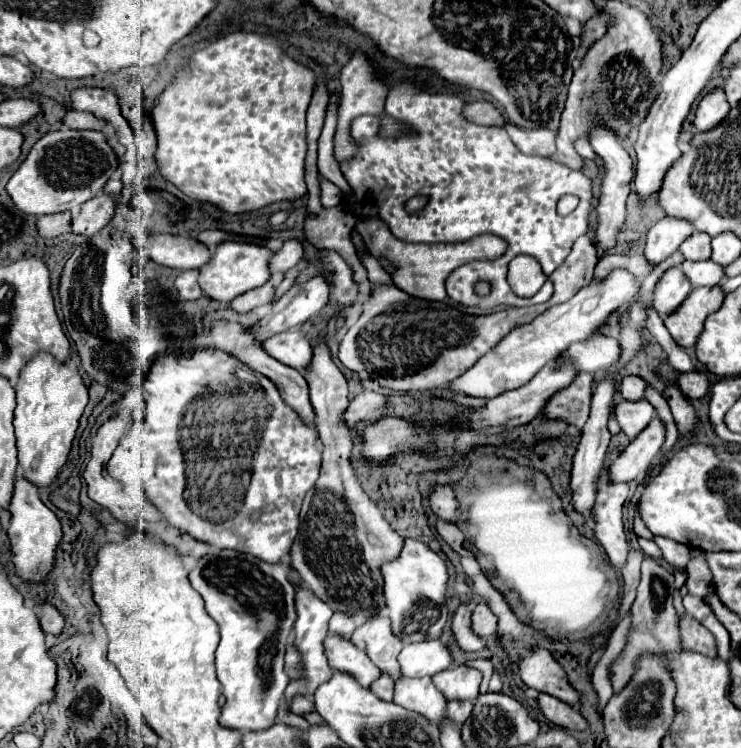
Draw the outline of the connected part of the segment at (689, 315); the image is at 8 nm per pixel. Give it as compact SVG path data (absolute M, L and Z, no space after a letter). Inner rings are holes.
M703 286L691 292L681 308L673 316L665 318L665 326L671 332L673 340L683 348L695 346L699 334L703 332L705 318L723 304L723 298L725 292L721 290L721 286Z

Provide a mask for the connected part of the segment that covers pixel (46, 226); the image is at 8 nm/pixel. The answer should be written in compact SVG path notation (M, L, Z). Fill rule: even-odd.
M71 212L49 214L49 216L37 218L37 230L41 238L55 238L63 232L69 232L69 224L71 224Z

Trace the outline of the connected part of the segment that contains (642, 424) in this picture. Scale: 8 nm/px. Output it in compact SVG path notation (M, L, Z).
M621 400L615 408L615 414L621 430L629 436L629 440L635 440L635 436L651 422L655 408L647 400L639 400L639 402Z

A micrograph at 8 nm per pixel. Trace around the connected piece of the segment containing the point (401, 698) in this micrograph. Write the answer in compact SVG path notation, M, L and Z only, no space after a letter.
M399 676L399 680L395 680L395 696L393 702L419 712L421 716L429 718L433 724L441 724L441 720L447 716L447 700L445 696L435 690L435 684L431 678L423 676L423 678L407 678L407 676Z

